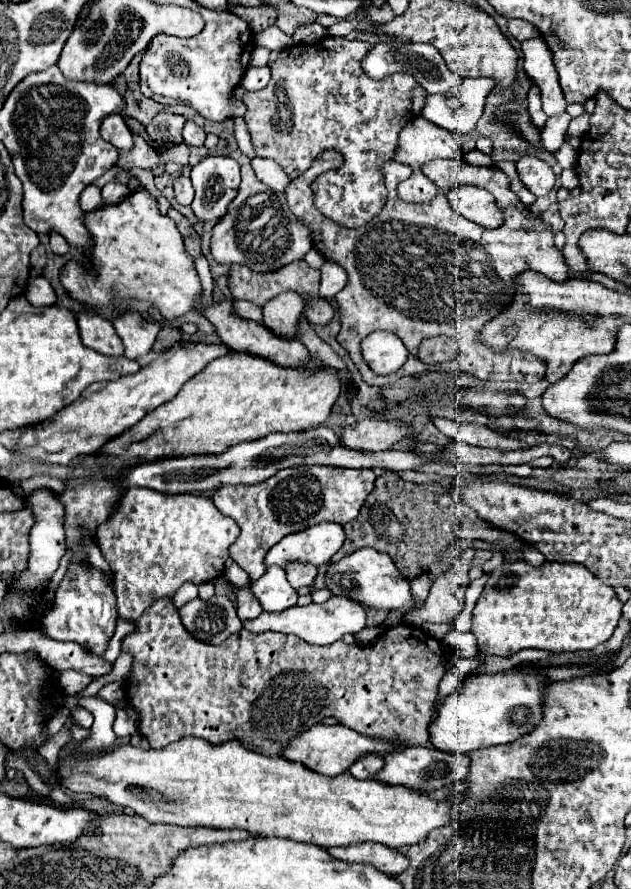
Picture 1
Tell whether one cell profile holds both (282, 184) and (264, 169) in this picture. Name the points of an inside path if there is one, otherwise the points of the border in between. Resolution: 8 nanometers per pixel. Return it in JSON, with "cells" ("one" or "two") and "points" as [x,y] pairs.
{"cells":"one","points":[[274,175]]}

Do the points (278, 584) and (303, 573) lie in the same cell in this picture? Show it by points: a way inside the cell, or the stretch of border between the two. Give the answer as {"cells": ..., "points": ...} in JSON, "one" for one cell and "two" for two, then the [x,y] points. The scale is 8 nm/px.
{"cells":"two","points":[[285,570],[288,582],[295,589],[297,589]]}

